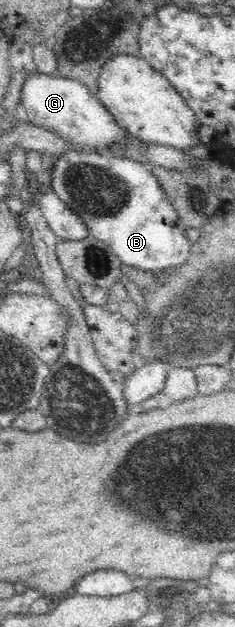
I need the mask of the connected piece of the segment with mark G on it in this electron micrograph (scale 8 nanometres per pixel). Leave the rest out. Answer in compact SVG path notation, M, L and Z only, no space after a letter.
M41 72L30 73L25 78L20 95L20 103L26 109L28 122L57 133L66 141L78 147L105 152L120 141L132 139L126 128L118 125L116 118L98 100L96 93L90 93L88 87L82 83L56 78Z

